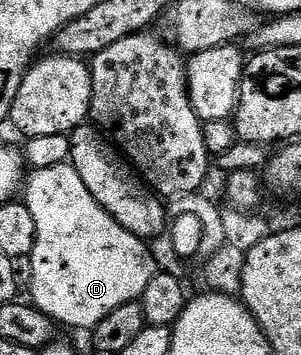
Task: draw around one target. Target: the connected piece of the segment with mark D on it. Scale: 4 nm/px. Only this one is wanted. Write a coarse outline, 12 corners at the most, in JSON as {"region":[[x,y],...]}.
{"region":[[71,163],[29,171],[32,298],[91,330],[139,301],[149,245]]}

